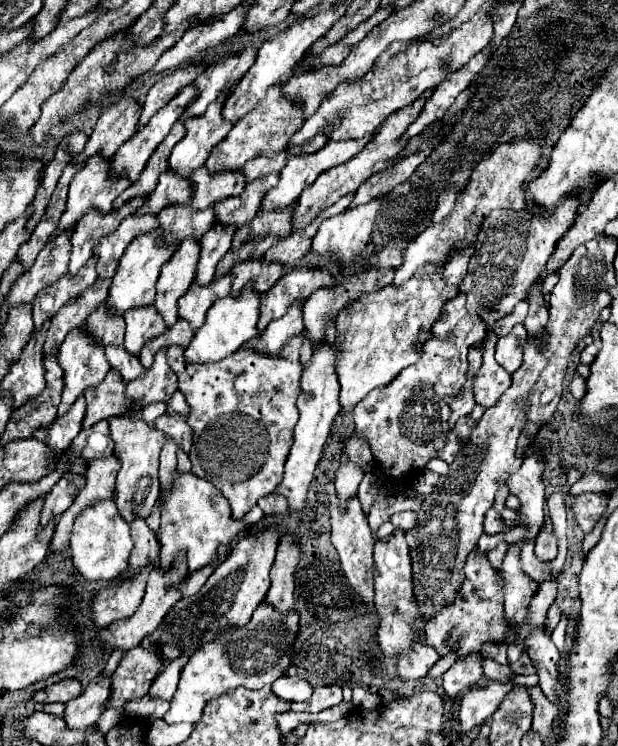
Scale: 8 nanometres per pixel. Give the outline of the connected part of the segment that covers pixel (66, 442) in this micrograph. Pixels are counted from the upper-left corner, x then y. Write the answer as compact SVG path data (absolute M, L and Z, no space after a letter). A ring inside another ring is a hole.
M80 396L64 416L58 416L48 428L36 430L34 436L38 440L44 440L52 452L62 452L72 444L72 440L82 430L84 412L86 412L86 400L84 396Z

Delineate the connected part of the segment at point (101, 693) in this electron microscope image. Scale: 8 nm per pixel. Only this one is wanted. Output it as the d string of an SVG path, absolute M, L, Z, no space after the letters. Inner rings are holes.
M96 676L86 690L82 692L82 696L78 696L76 700L66 704L66 712L64 712L64 720L70 728L76 730L84 730L88 728L88 724L96 724L100 714L108 708L108 698L110 698L110 678L106 676Z

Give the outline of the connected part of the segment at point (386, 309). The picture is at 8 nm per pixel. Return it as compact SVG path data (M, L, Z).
M474 246L454 250L446 264L440 268L426 264L420 266L414 276L404 284L390 284L378 292L366 292L344 308L336 320L340 352L338 352L338 378L340 378L340 406L352 410L372 388L392 382L392 376L402 368L416 364L422 350L416 350L416 332L420 328L432 328L444 300L456 296L460 282L466 276L468 260Z

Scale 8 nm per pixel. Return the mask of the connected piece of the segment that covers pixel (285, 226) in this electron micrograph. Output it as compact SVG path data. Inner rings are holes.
M292 202L288 208L284 210L264 210L260 208L256 212L256 216L250 220L250 234L242 240L254 240L254 238L262 238L266 234L278 234L280 238L288 236L288 232L292 232L292 216L296 210L298 202Z

